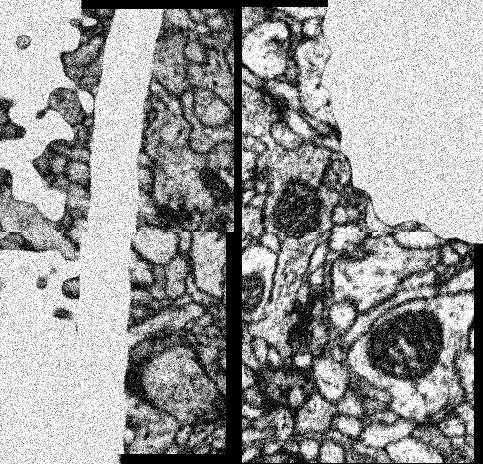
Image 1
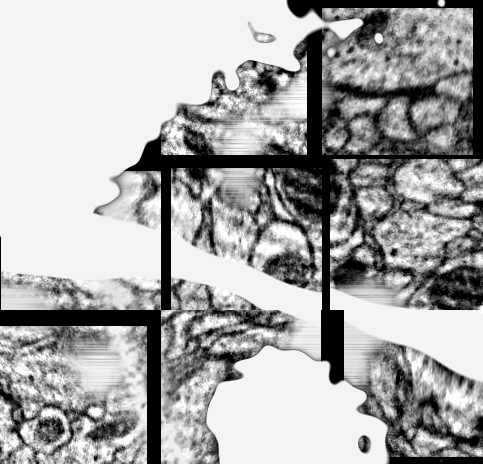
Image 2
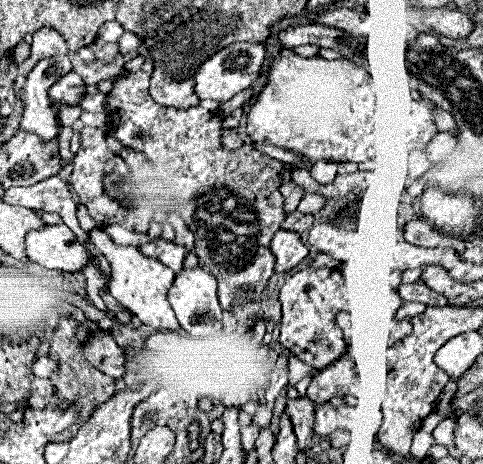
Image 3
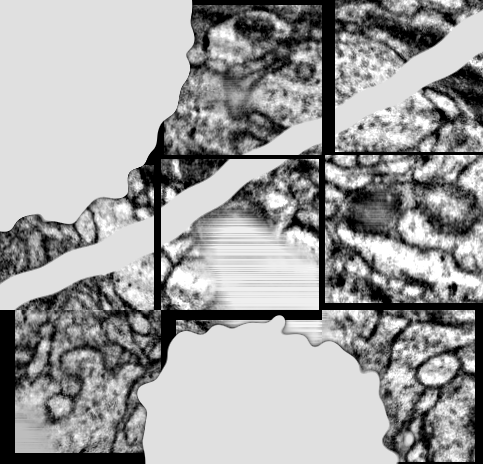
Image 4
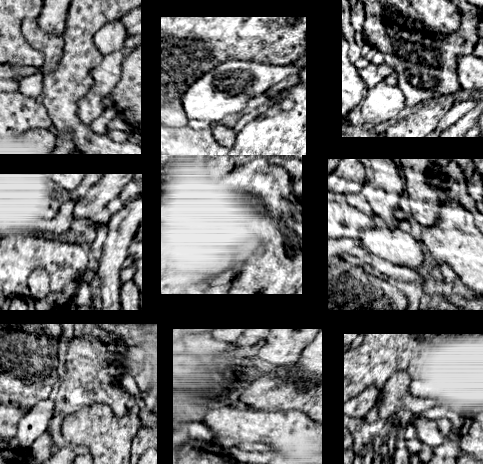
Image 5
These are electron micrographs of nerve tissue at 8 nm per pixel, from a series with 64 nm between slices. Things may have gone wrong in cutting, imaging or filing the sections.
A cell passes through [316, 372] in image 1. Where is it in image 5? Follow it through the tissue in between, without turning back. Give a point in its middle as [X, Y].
[129, 295]

